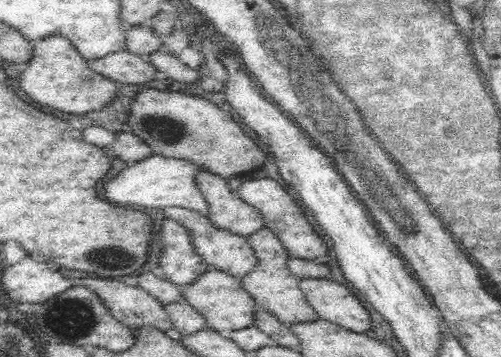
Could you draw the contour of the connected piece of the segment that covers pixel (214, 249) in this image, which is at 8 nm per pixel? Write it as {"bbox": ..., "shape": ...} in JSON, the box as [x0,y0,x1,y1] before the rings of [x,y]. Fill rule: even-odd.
{"bbox":[164,207,260,278],"shape":[[[168,207],[164,211],[167,219],[176,219],[176,222],[180,222],[188,228],[198,253],[204,255],[204,260],[214,264],[216,269],[232,272],[232,275],[244,278],[248,273],[256,271],[256,267],[260,265],[260,258],[258,258],[258,254],[256,254],[256,250],[250,244],[250,239],[247,236],[238,235],[228,229],[216,226],[212,221],[209,221],[208,215],[192,209]]]}

